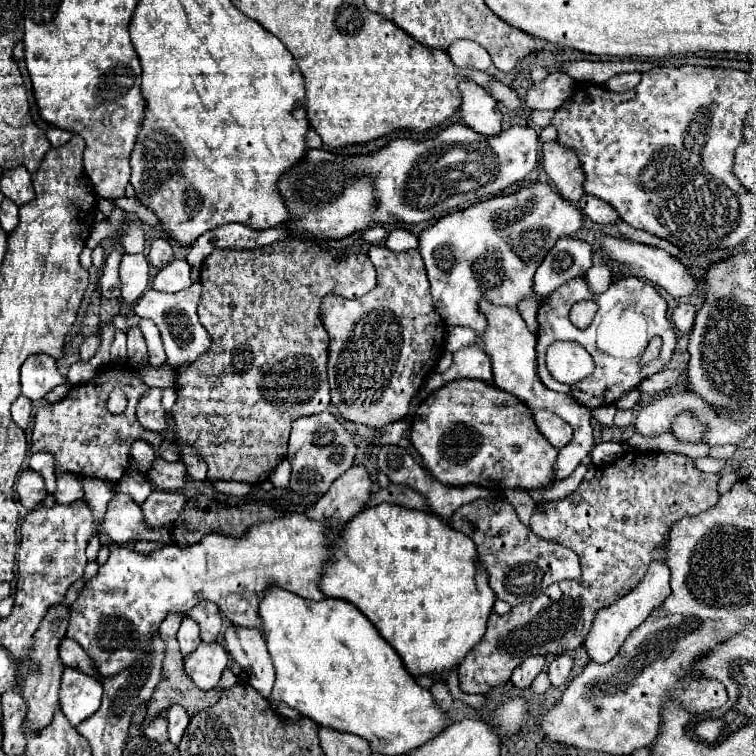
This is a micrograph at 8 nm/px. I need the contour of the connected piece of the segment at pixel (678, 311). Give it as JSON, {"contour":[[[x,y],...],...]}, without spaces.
{"contour":[[[679,303],[673,309],[671,319],[673,319],[673,325],[679,335],[689,335],[693,329],[693,321],[695,321],[695,307],[687,305],[687,303]]]}

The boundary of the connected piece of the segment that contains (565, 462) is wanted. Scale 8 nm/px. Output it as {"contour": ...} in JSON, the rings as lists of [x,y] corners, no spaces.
{"contour":[[[481,301],[481,311],[489,317],[489,325],[485,329],[485,333],[473,333],[473,329],[462,326],[447,326],[444,346],[446,351],[459,351],[463,347],[469,345],[479,345],[489,361],[491,361],[491,369],[493,369],[493,381],[495,387],[515,395],[517,399],[521,399],[527,407],[531,409],[549,409],[553,413],[557,413],[561,419],[565,419],[571,427],[573,427],[573,441],[559,449],[559,457],[557,457],[557,465],[555,465],[555,473],[559,475],[559,479],[569,477],[575,467],[579,463],[585,461],[585,457],[591,453],[593,449],[593,427],[591,427],[591,409],[587,409],[585,405],[579,405],[573,397],[549,391],[541,381],[539,375],[535,373],[535,361],[537,361],[537,353],[535,353],[535,345],[537,345],[537,337],[527,329],[525,321],[521,319],[517,309],[511,307],[495,307],[487,301]]]}

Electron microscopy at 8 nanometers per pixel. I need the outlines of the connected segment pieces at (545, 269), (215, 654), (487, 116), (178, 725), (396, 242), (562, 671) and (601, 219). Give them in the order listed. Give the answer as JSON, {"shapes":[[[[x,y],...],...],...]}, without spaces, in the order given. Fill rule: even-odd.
{"shapes":[[[[561,237],[535,273],[533,291],[537,299],[547,297],[551,291],[559,289],[571,279],[585,275],[585,271],[593,265],[591,255],[593,251],[589,243],[571,237]]],[[[201,643],[185,661],[185,673],[199,689],[213,689],[227,667],[227,651],[217,643]]],[[[461,79],[461,107],[459,115],[463,123],[481,135],[495,135],[501,131],[501,111],[491,93],[479,87],[475,81]]],[[[173,705],[169,709],[167,721],[169,721],[169,741],[173,745],[177,745],[181,741],[181,737],[183,737],[183,731],[189,725],[189,715],[187,715],[187,711],[181,705]]],[[[393,229],[385,241],[387,249],[391,251],[407,251],[417,247],[417,237],[405,229]]],[[[557,655],[555,661],[549,665],[549,679],[551,685],[559,687],[565,683],[565,679],[571,675],[573,669],[573,657],[571,655]]],[[[585,193],[581,199],[579,199],[579,207],[581,211],[595,223],[615,223],[619,219],[619,215],[615,213],[615,209],[611,205],[607,205],[607,201],[599,199],[599,197],[591,197],[589,193]]]]}

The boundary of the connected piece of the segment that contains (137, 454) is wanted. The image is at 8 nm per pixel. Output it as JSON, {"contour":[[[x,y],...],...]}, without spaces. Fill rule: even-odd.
{"contour":[[[135,441],[135,445],[131,447],[131,455],[133,455],[133,459],[137,459],[139,469],[143,473],[155,459],[155,449],[151,449],[151,445],[147,445],[145,441]]]}

